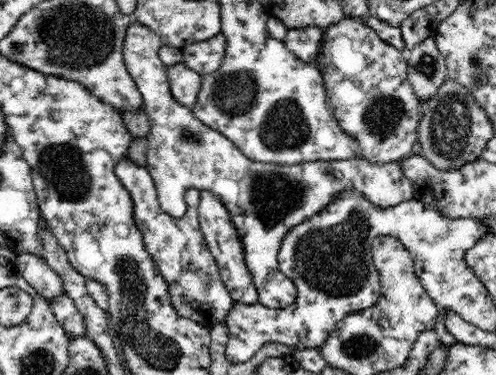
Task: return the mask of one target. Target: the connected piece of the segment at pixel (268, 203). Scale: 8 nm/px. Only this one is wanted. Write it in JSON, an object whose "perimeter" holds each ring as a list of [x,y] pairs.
{"perimeter":[[[136,19],[131,21],[131,25],[128,26],[126,30],[126,37],[124,38],[123,43],[123,58],[125,66],[129,71],[129,74],[132,76],[132,79],[135,80],[137,87],[139,88],[139,92],[142,94],[143,99],[143,109],[148,114],[148,118],[150,119],[150,131],[147,134],[147,162],[146,168],[148,172],[152,175],[152,180],[156,185],[156,192],[159,193],[159,201],[160,206],[162,209],[167,212],[168,215],[172,215],[175,217],[180,218],[185,214],[187,211],[187,203],[185,194],[188,192],[188,189],[195,188],[200,191],[207,190],[212,192],[214,196],[220,201],[222,204],[228,207],[232,207],[232,209],[227,209],[230,211],[231,219],[235,221],[236,225],[236,232],[240,233],[240,237],[243,239],[243,248],[246,252],[246,262],[248,271],[251,272],[251,276],[253,277],[253,283],[257,287],[258,291],[258,302],[259,304],[263,304],[265,307],[272,308],[272,309],[285,309],[288,305],[294,303],[297,297],[297,289],[294,285],[294,282],[287,276],[284,275],[279,270],[279,261],[277,260],[277,255],[279,254],[279,249],[281,244],[284,241],[284,237],[288,235],[288,231],[292,231],[292,227],[298,227],[300,223],[306,223],[310,217],[313,215],[319,214],[320,210],[326,209],[328,205],[332,205],[334,203],[334,199],[338,197],[338,193],[343,194],[344,191],[355,191],[358,195],[362,195],[365,199],[368,199],[370,203],[372,203],[376,207],[382,207],[383,209],[388,209],[390,207],[396,207],[396,205],[400,205],[400,203],[404,203],[406,201],[411,201],[413,199],[413,186],[411,185],[410,181],[405,178],[404,173],[401,171],[400,164],[396,163],[388,163],[388,164],[376,164],[370,163],[366,159],[363,158],[353,158],[348,160],[341,160],[341,161],[322,161],[322,162],[307,162],[302,164],[262,164],[260,162],[252,161],[232,143],[227,137],[224,137],[221,133],[214,129],[210,129],[207,125],[204,125],[200,119],[195,116],[192,108],[184,107],[180,105],[174,98],[171,92],[171,87],[167,78],[167,65],[162,63],[162,60],[159,58],[158,49],[162,47],[162,42],[160,41],[160,36],[156,34],[156,32],[148,29],[148,27],[139,24],[136,22]]]}

